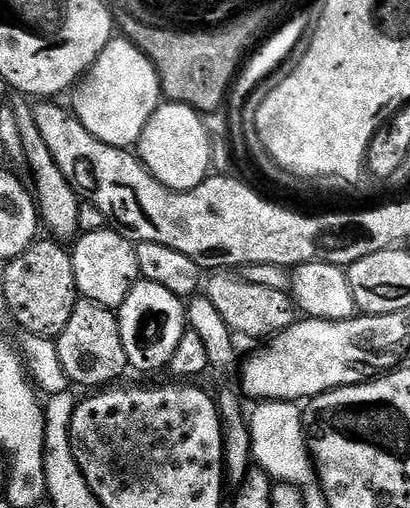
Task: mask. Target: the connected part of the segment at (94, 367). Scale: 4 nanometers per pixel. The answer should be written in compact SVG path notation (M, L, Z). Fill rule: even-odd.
M83 297L79 299L73 309L73 315L69 318L69 323L61 331L57 338L59 346L59 358L63 367L63 373L72 386L88 385L88 390L95 391L100 387L111 387L123 372L128 372L127 355L125 353L125 343L121 337L121 327L116 310L105 307L101 303L93 303L93 299Z

